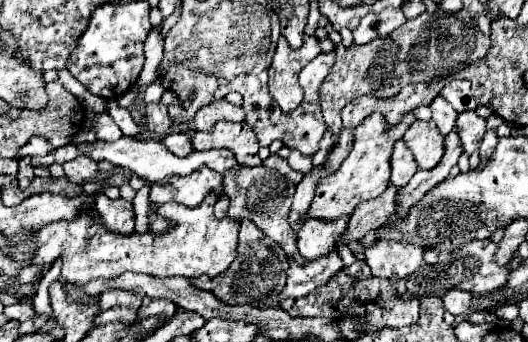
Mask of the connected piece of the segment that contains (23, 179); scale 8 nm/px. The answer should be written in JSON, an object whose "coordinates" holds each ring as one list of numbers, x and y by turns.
{"coordinates":[[26,156,26,158,20,158,20,160,18,160,18,176,16,176,16,178,18,178,18,184,20,184,22,190,30,184,32,176,34,176,34,172,32,172,30,158,28,158,28,156]]}

